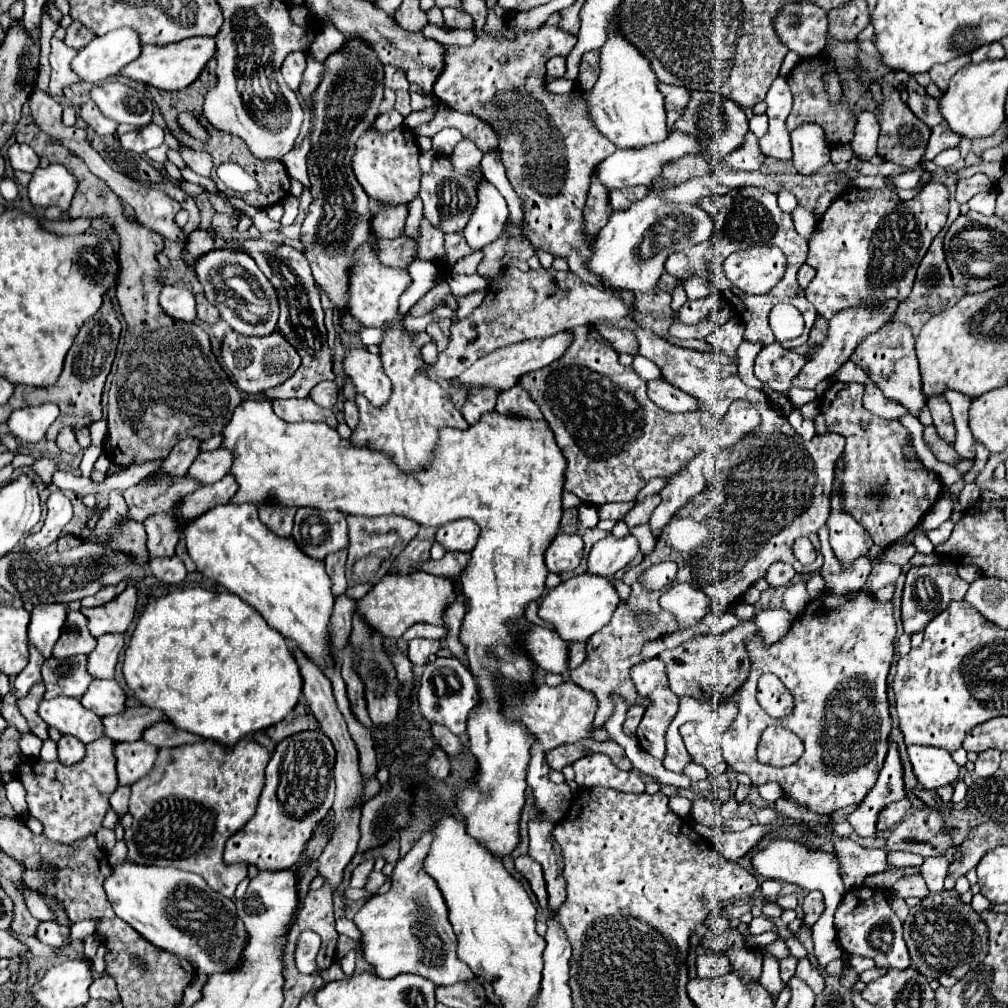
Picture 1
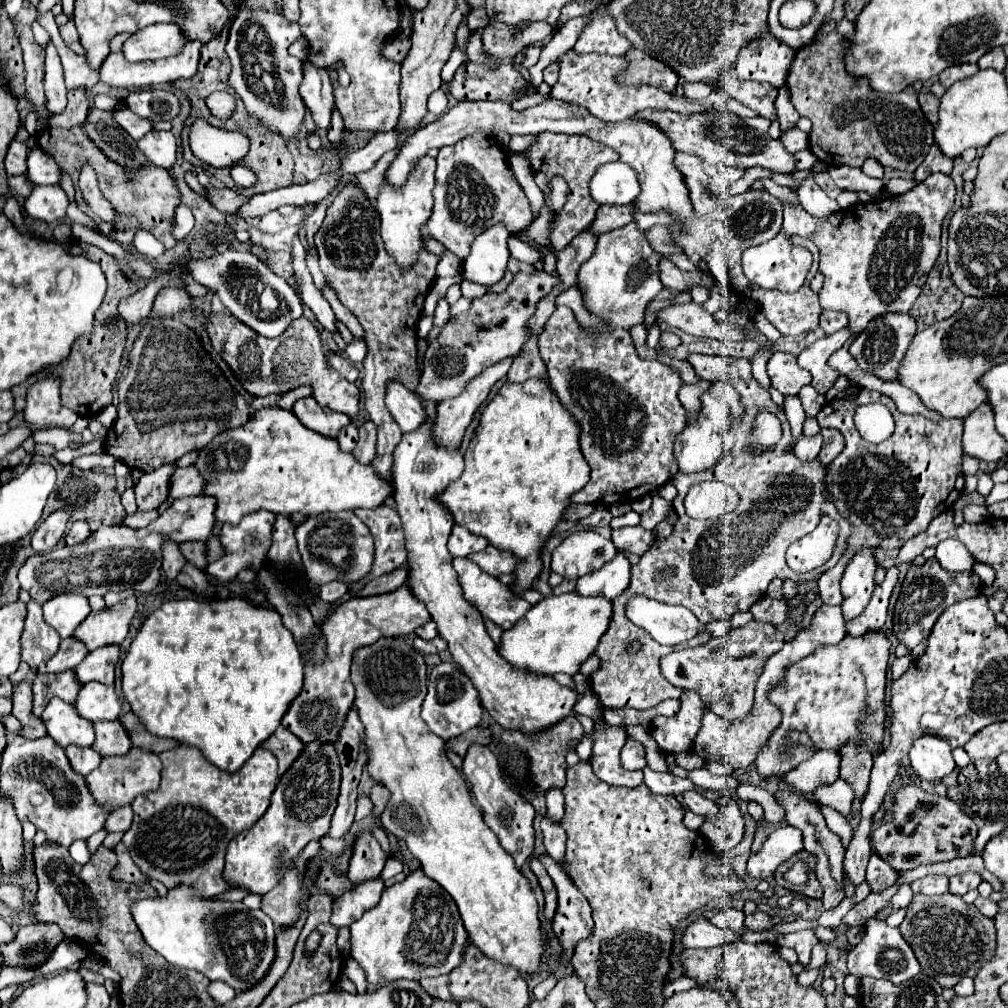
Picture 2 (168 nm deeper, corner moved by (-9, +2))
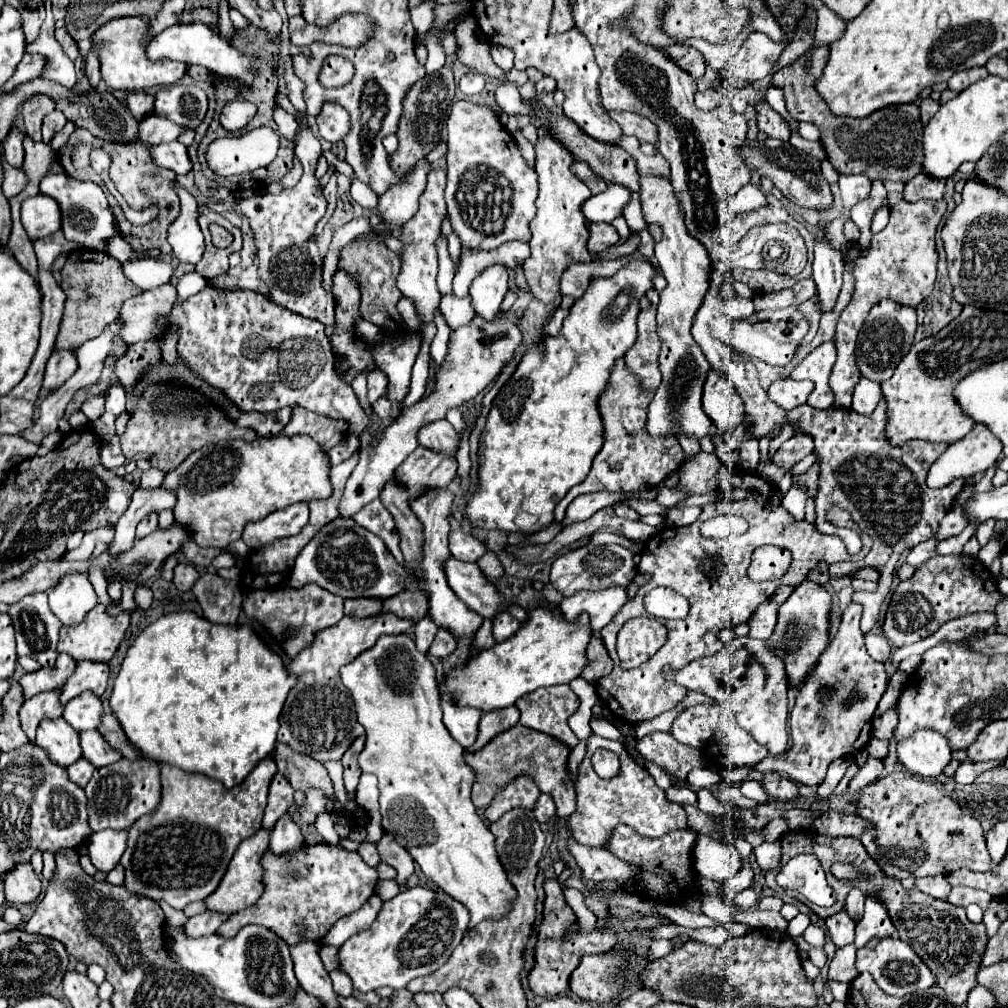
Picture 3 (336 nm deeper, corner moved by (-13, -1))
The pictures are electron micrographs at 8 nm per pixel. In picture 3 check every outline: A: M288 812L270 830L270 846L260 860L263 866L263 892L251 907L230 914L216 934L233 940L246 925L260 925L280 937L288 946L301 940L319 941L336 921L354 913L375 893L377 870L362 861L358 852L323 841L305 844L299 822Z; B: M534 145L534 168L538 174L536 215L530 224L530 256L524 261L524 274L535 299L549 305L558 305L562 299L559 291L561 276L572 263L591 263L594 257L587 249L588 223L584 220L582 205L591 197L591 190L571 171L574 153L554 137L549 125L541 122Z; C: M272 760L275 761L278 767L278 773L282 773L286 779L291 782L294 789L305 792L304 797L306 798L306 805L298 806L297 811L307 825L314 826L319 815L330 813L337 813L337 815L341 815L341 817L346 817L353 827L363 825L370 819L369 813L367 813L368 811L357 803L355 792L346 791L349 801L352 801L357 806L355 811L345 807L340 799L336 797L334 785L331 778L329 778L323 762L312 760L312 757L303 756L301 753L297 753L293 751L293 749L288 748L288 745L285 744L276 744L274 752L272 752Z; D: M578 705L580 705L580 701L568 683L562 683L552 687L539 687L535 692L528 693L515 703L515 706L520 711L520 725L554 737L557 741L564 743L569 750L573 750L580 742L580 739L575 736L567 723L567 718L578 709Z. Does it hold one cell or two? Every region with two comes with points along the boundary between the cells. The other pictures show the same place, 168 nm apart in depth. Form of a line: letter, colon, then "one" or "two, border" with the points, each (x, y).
A: two, border (304, 844), (284, 853), (276, 853), (270, 845)
B: one
C: two, border (305, 792), (308, 789), (320, 791), (327, 798), (328, 807), (331, 812)
D: one

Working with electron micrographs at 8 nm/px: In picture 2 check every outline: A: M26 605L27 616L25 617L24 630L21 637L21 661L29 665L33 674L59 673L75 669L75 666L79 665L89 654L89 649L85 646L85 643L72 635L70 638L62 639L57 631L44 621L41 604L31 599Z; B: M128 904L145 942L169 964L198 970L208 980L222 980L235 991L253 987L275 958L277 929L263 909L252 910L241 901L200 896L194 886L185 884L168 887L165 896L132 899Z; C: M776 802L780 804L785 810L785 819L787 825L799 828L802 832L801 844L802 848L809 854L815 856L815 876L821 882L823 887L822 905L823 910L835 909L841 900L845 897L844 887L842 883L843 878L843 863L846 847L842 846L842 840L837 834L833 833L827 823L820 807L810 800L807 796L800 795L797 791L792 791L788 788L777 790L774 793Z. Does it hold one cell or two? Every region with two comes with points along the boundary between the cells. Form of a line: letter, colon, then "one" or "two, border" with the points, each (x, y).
A: two, border (62, 639), (55, 653), (37, 668), (38, 672)
B: one
C: one

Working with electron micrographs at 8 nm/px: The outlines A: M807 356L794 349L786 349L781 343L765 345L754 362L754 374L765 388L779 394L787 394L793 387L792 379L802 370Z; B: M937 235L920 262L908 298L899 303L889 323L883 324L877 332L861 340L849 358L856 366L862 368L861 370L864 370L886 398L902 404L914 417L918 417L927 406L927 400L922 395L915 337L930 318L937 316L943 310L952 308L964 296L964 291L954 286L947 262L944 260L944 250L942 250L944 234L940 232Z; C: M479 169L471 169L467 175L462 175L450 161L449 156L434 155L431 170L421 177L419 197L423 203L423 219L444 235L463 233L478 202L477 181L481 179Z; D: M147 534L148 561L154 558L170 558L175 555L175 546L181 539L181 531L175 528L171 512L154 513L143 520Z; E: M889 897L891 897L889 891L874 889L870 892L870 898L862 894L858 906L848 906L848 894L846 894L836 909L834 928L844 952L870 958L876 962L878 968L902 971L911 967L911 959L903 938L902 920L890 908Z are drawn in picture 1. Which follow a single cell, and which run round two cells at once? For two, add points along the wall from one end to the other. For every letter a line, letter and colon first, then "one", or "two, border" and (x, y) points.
A: one
B: two, border (892, 319), (898, 319), (903, 322), (915, 336)
C: one
D: one
E: one

